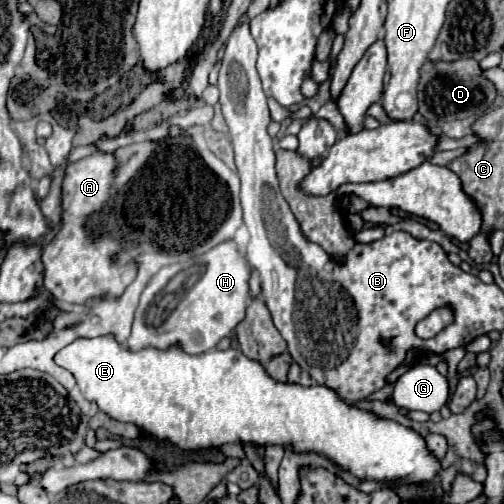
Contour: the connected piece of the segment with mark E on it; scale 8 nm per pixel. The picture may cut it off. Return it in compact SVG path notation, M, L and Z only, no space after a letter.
M104 334L98 338L76 338L54 356L54 362L76 378L82 396L88 402L94 402L98 410L118 422L136 424L146 436L160 442L168 440L182 450L208 450L240 442L264 448L282 446L292 452L316 452L338 464L342 470L350 470L352 476L364 482L390 482L392 488L428 484L442 472L440 460L428 450L426 440L416 430L406 428L396 420L380 418L370 410L356 408L342 400L334 388L324 384L302 386L294 382L278 382L258 360L244 356L244 352L238 352L236 348L214 348L204 354L188 354L180 344L174 344L166 350L142 348L132 352L126 344L120 344L114 334Z

